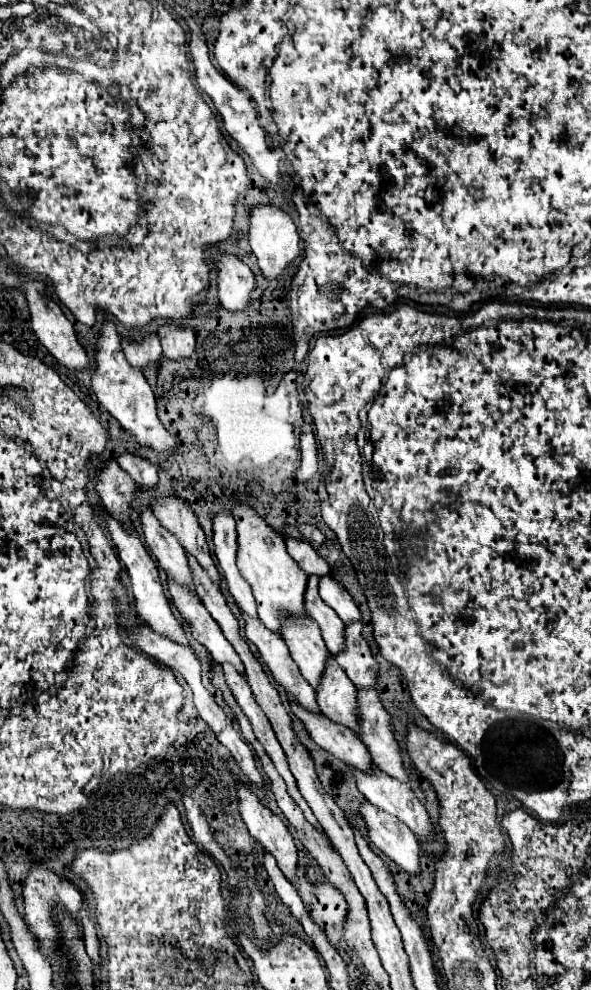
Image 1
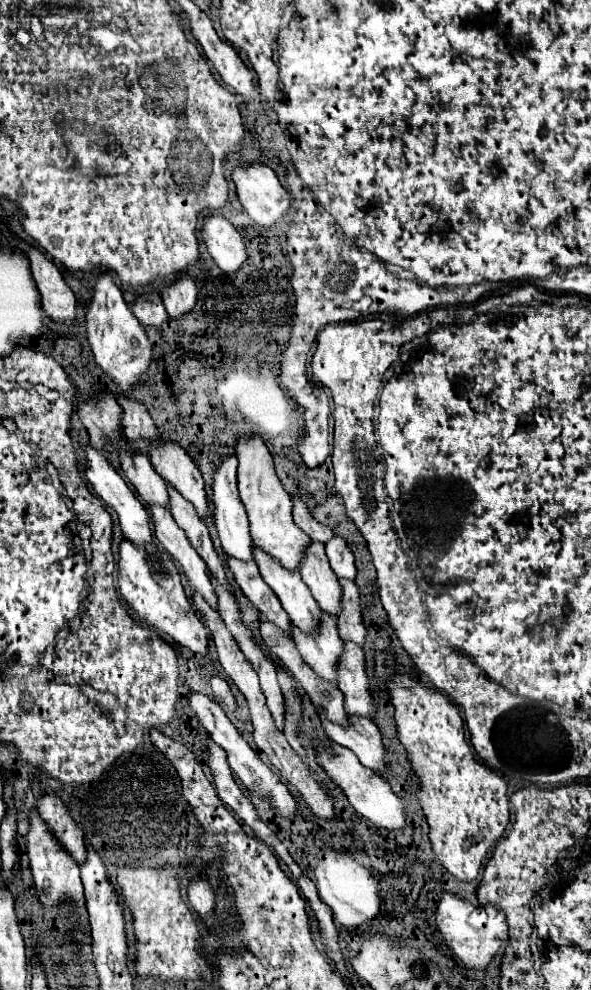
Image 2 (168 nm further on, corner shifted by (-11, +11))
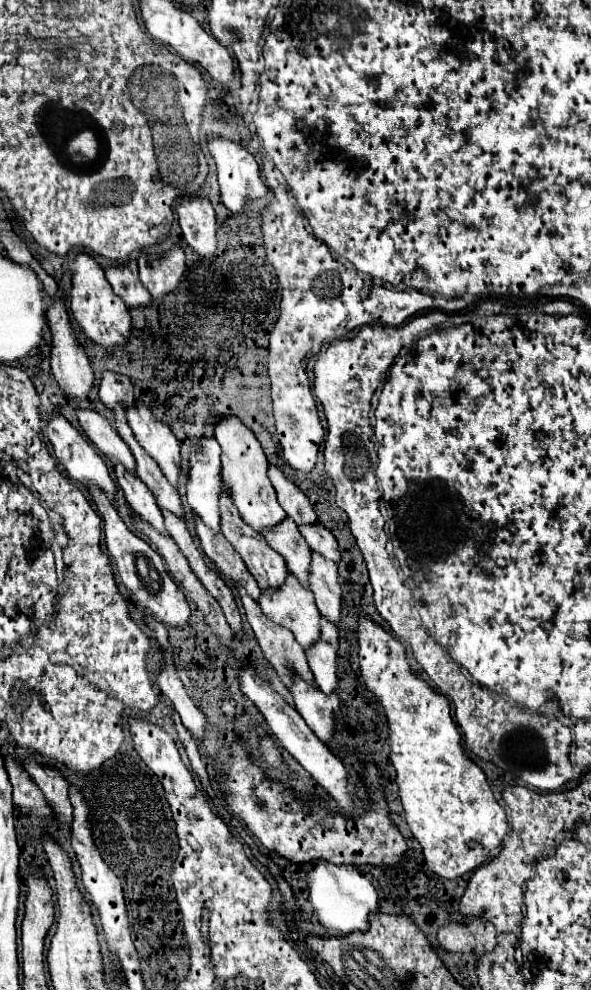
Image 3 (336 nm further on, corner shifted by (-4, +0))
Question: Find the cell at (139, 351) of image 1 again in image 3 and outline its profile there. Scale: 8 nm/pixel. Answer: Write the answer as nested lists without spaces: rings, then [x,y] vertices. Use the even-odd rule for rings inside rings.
[[[134,259],[120,267],[106,267],[106,279],[110,281],[114,293],[126,303],[128,309],[150,305],[150,293],[138,279],[138,267]]]

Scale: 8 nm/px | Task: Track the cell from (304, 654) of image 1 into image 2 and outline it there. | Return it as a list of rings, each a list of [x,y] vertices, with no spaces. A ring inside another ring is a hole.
[[[253,544],[253,560],[257,562],[263,580],[281,600],[281,606],[289,614],[291,622],[299,626],[303,632],[313,634],[319,624],[321,606],[311,596],[311,590],[301,580],[301,574],[297,570],[283,568],[271,554],[263,552],[255,544]]]

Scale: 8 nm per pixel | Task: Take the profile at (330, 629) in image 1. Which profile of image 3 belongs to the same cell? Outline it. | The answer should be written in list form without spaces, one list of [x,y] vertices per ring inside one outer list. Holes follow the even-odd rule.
[[[286,517],[278,527],[274,527],[272,531],[266,531],[264,535],[268,545],[284,557],[288,571],[300,581],[302,587],[310,589],[308,579],[310,579],[312,551],[310,547],[306,547],[306,541],[302,539],[296,523],[290,517]]]

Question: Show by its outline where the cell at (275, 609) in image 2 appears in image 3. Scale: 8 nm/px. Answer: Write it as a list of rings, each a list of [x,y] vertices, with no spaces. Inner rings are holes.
[[[196,519],[196,535],[200,539],[200,547],[206,553],[206,557],[216,565],[216,569],[222,573],[222,577],[234,585],[242,585],[246,589],[246,593],[258,601],[262,591],[256,585],[254,577],[250,575],[250,571],[246,569],[244,561],[240,559],[240,555],[234,551],[234,547],[224,539],[224,535],[216,535],[212,533],[200,519]]]

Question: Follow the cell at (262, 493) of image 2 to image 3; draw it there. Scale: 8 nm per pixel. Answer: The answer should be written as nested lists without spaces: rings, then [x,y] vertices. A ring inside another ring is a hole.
[[[226,417],[226,419],[220,419],[220,423],[216,425],[214,439],[222,447],[224,485],[228,487],[228,495],[230,495],[232,503],[236,505],[242,521],[248,523],[258,533],[282,523],[286,513],[282,511],[280,503],[276,501],[276,491],[268,479],[268,461],[266,461],[266,455],[258,443],[258,439],[254,437],[254,433],[240,419]]]

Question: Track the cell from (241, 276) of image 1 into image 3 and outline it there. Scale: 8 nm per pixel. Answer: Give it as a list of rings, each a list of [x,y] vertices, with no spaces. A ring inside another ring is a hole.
[[[186,197],[176,205],[176,217],[186,245],[190,245],[200,257],[214,259],[218,249],[218,225],[210,201],[200,197]]]

